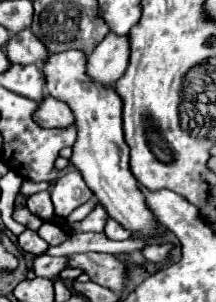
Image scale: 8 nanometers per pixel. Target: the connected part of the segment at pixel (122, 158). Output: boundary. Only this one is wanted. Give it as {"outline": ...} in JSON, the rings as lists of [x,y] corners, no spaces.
{"outline":[[[64,51],[50,55],[48,63],[42,65],[42,71],[46,75],[46,91],[52,97],[68,103],[76,115],[78,139],[74,143],[70,163],[84,173],[88,187],[114,221],[136,235],[160,237],[158,219],[148,209],[146,199],[138,187],[138,179],[130,171],[130,149],[122,135],[122,99],[114,87],[96,83],[86,73],[86,61],[88,57],[84,51]]]}

